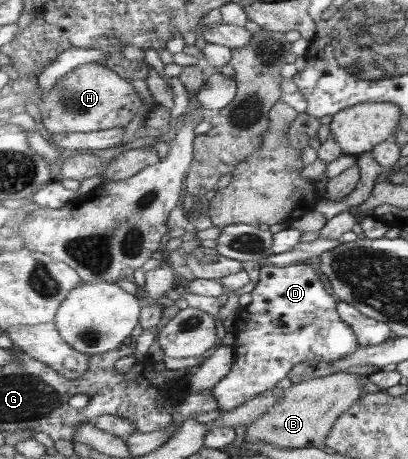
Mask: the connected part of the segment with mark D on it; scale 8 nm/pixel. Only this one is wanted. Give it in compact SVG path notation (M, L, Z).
M316 262L285 267L263 265L260 268L259 280L251 294L252 300L249 304L235 315L233 334L236 340L236 364L230 375L212 389L220 411L234 412L240 406L258 398L260 394L276 390L280 380L287 378L297 365L311 361L339 361L350 358L352 354L356 354L356 350L362 348L356 332L340 316L340 300L334 295L324 276L319 274Z

